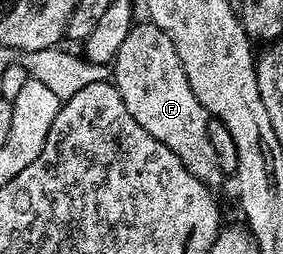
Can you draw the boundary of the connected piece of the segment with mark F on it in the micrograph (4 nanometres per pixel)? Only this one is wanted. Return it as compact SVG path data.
M139 22L132 33L128 33L128 41L124 41L112 64L112 82L118 88L124 105L128 105L128 113L136 117L140 129L152 133L160 145L168 145L168 149L180 157L188 173L207 187L218 189L224 182L224 176L208 137L212 117L204 105L200 105L200 97L192 93L188 73L184 73L180 53L176 53L176 45L172 45L172 37L168 37L168 33L154 23Z

